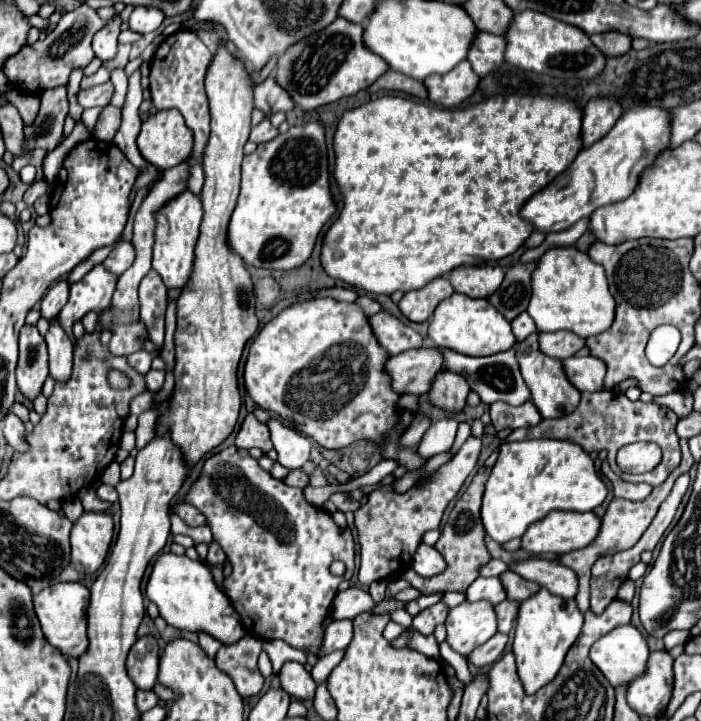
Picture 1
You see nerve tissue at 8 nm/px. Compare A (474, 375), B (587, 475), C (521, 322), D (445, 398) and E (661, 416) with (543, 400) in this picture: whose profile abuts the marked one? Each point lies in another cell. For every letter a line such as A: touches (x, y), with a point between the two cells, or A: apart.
A: touches (521, 374)
B: apart
C: touches (527, 337)
D: apart
E: touches (567, 413)

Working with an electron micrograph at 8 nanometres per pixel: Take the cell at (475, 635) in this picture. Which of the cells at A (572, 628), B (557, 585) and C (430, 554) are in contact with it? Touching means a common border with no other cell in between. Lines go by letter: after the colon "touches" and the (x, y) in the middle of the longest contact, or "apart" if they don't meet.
A: apart
B: apart
C: apart

